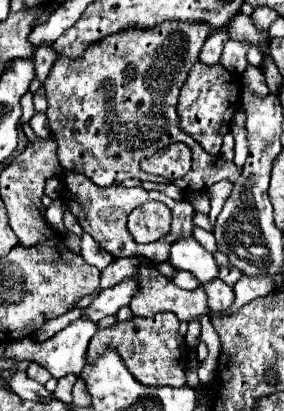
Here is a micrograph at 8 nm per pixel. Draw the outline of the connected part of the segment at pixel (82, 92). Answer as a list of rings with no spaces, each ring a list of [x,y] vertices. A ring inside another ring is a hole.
[[[167,20],[153,28],[123,28],[97,44],[91,44],[83,58],[67,58],[59,56],[45,80],[47,92],[47,118],[51,134],[59,144],[59,162],[65,170],[79,172],[87,176],[97,186],[113,186],[121,184],[127,178],[147,180],[147,174],[141,172],[139,162],[145,156],[151,156],[155,150],[171,142],[185,142],[193,150],[193,168],[175,184],[185,192],[199,192],[215,182],[229,178],[231,182],[237,180],[239,170],[233,162],[223,160],[221,156],[207,154],[199,142],[195,142],[187,132],[179,128],[177,116],[177,100],[179,90],[185,84],[185,78],[191,66],[199,60],[199,52],[203,42],[207,40],[211,26],[205,22],[181,22],[181,20]]]

